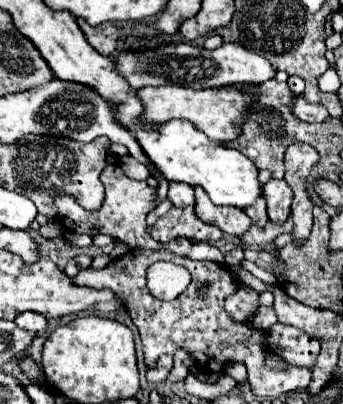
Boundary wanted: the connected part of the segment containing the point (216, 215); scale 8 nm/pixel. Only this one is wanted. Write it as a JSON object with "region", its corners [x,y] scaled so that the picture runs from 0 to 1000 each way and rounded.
{"region":[[[569,460],[569,530],[592,550],[621,554],[679,584],[703,584],[732,559],[732,545],[720,540],[720,530],[708,520],[691,520],[685,510],[621,505],[609,495],[609,485],[598,480],[598,470],[586,470],[586,460]]]}

